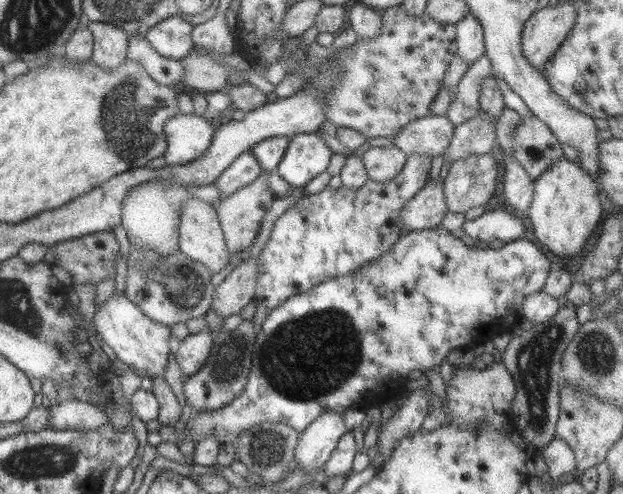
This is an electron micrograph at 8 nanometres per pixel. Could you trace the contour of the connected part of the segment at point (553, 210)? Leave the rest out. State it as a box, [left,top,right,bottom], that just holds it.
[527,156,604,261]

